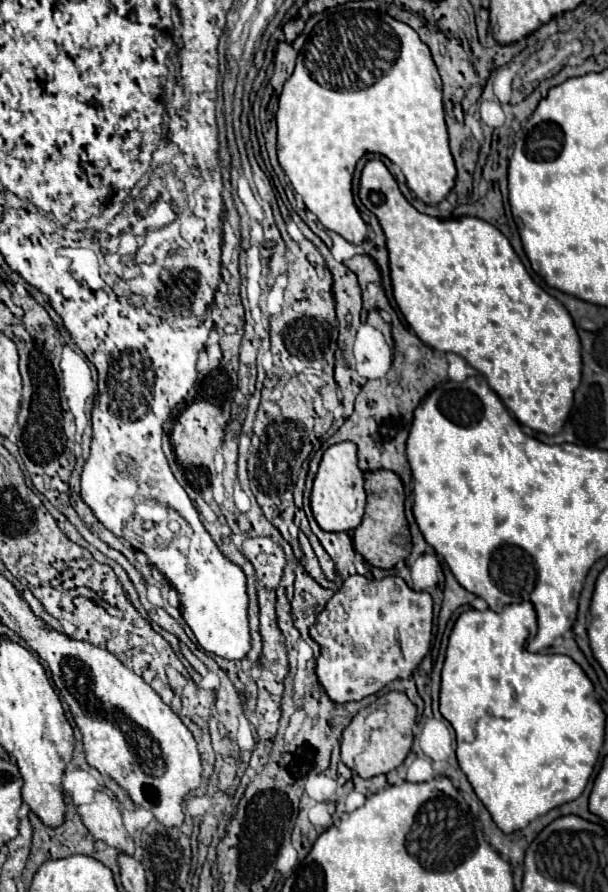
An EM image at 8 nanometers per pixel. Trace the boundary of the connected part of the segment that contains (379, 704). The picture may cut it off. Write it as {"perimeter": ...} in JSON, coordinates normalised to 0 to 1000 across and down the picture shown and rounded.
{"perimeter":[[[640,776],[590,796],[564,818],[561,854],[594,872],[613,872],[650,863],[676,841],[686,794],[663,776]]]}

